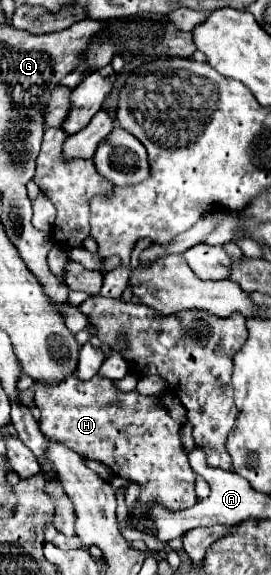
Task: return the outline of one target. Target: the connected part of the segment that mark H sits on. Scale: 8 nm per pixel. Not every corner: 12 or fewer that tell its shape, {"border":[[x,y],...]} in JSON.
{"border":[[113,379],[35,383],[43,435],[197,503],[181,425]]}

